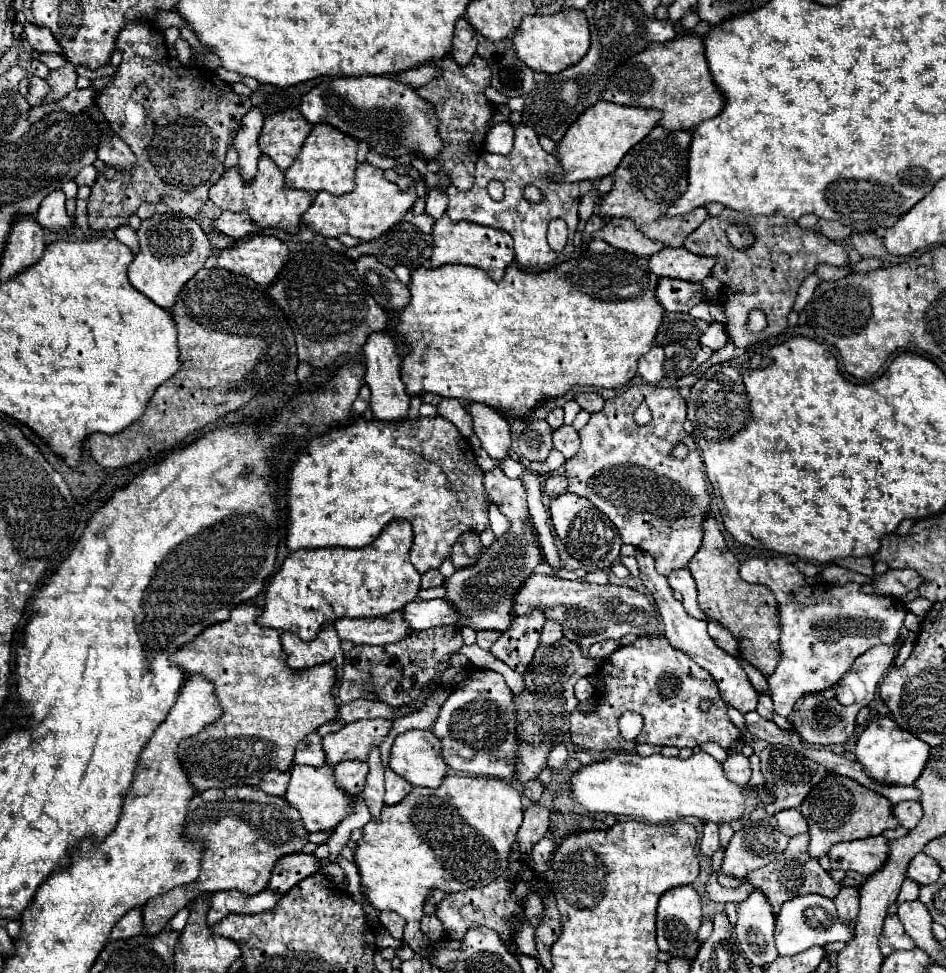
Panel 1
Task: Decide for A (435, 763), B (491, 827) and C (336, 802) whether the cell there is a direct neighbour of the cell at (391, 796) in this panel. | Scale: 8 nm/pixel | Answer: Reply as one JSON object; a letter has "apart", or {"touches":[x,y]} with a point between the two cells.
{"A":{"touches":[400,776]},"B":{"touches":[399,801]},"C":"apart"}

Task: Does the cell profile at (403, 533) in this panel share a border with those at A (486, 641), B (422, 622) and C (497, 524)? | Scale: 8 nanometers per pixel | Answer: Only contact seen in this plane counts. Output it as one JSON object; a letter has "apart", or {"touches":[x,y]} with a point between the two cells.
{"A":"apart","B":{"touches":[408,602]},"C":"apart"}

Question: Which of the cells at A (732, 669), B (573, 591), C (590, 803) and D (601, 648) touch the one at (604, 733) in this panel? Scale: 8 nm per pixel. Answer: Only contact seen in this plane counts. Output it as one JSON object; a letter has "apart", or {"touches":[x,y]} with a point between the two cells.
{"A":{"touches":[698,665]},"B":{"touches":[648,635]},"C":{"touches":[621,750]},"D":{"touches":[612,652]}}

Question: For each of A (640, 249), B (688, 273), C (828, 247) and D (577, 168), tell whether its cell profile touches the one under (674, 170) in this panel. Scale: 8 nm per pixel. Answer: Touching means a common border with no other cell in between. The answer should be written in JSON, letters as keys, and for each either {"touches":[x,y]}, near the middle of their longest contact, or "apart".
{"A":{"touches":[638,229]},"B":{"touches":[673,246]},"C":{"touches":[694,230]},"D":{"touches":[632,147]}}

